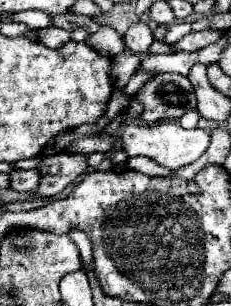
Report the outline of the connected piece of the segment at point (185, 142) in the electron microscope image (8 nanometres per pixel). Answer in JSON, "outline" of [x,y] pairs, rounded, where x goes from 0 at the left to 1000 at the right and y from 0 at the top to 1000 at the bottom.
{"outline":[[[697,399],[671,412],[558,405],[532,425],[532,484],[550,490],[558,510],[636,510],[714,549],[784,549],[844,529],[896,490],[905,464],[913,464],[913,425],[870,418],[801,425],[749,399]]]}

